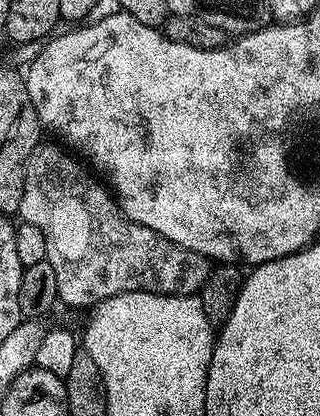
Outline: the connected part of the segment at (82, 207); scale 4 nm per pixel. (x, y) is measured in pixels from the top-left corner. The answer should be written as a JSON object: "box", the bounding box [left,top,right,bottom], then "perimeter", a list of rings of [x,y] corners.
{"box":[17,142,212,309],"perimeter":[[[39,142],[38,147],[32,149],[32,153],[28,157],[26,176],[24,177],[24,197],[20,197],[20,209],[17,214],[20,216],[21,222],[36,225],[36,229],[40,229],[40,233],[44,233],[46,262],[50,263],[52,269],[56,272],[56,289],[58,290],[58,298],[63,304],[66,302],[70,307],[86,307],[85,309],[90,309],[97,304],[103,303],[108,297],[128,293],[129,291],[151,291],[157,295],[192,295],[201,292],[204,281],[210,276],[212,270],[211,260],[207,259],[205,255],[189,251],[164,237],[160,237],[156,232],[144,225],[133,223],[123,213],[121,207],[118,206],[117,198],[69,150],[63,149],[61,146],[58,146],[59,148],[53,147],[52,144],[46,142]]]}

